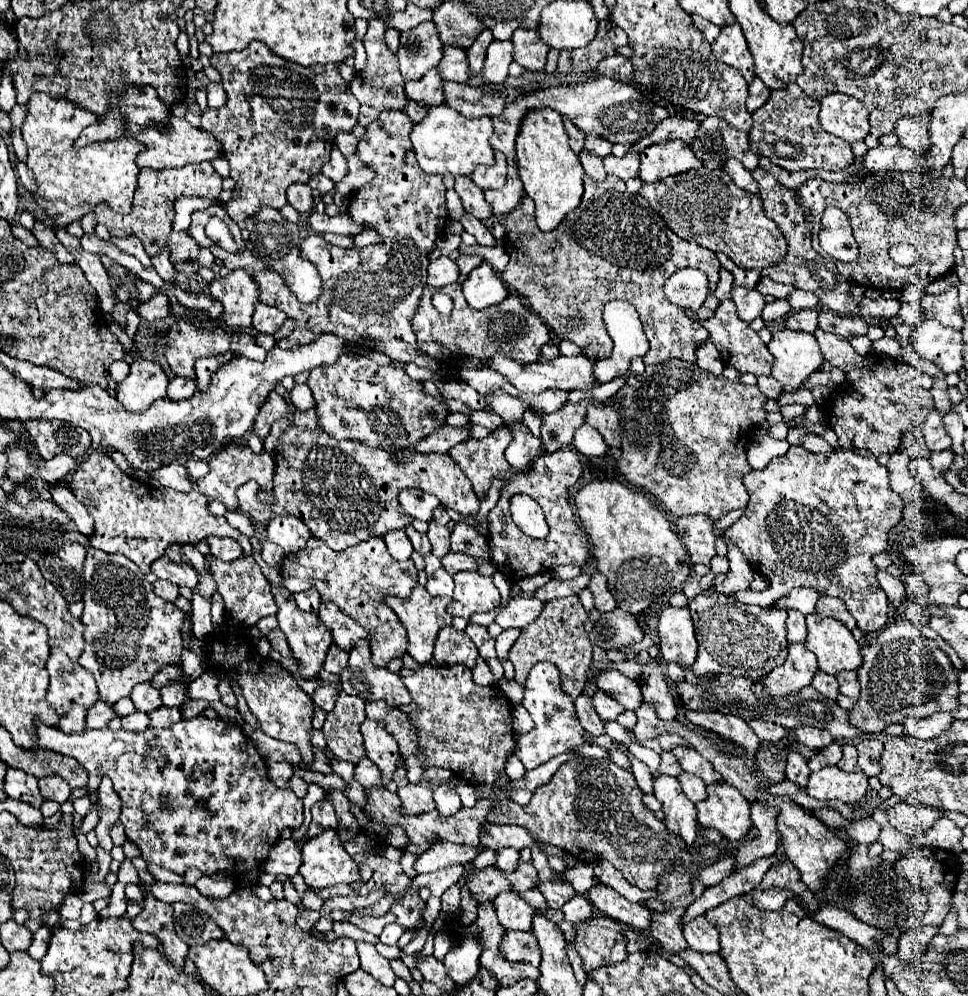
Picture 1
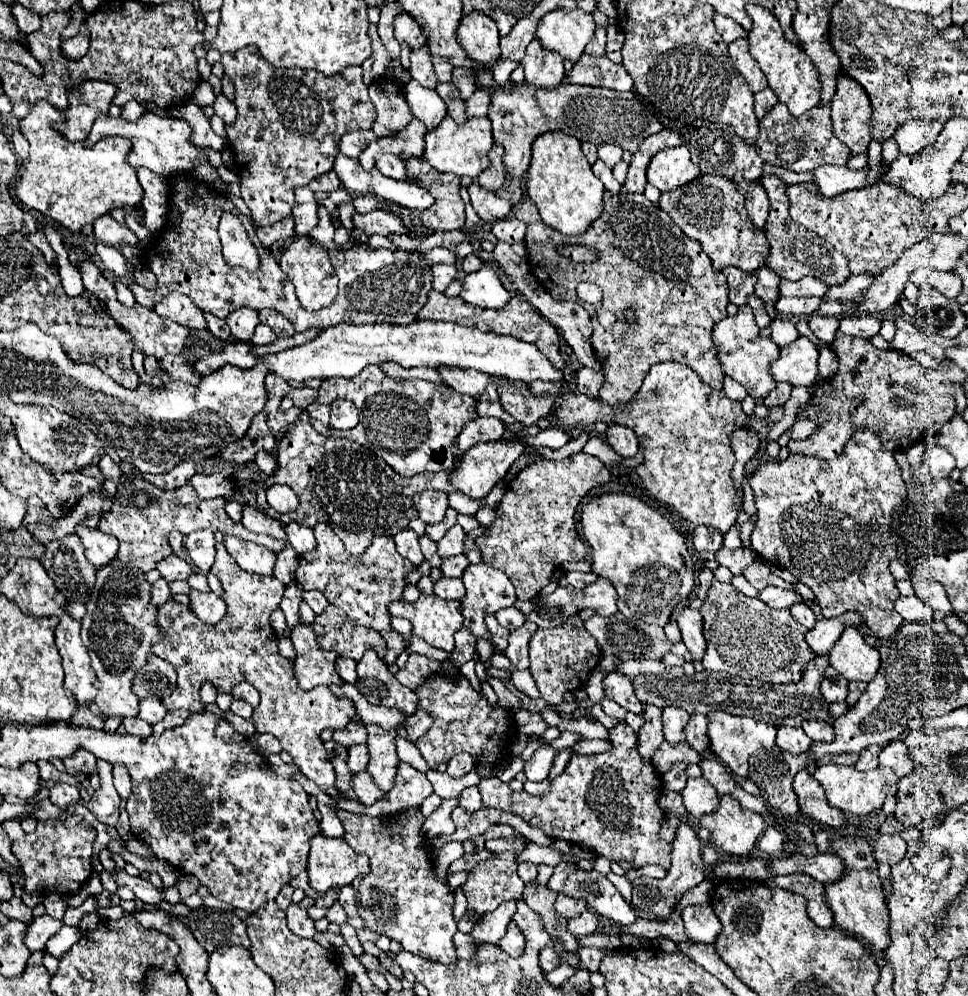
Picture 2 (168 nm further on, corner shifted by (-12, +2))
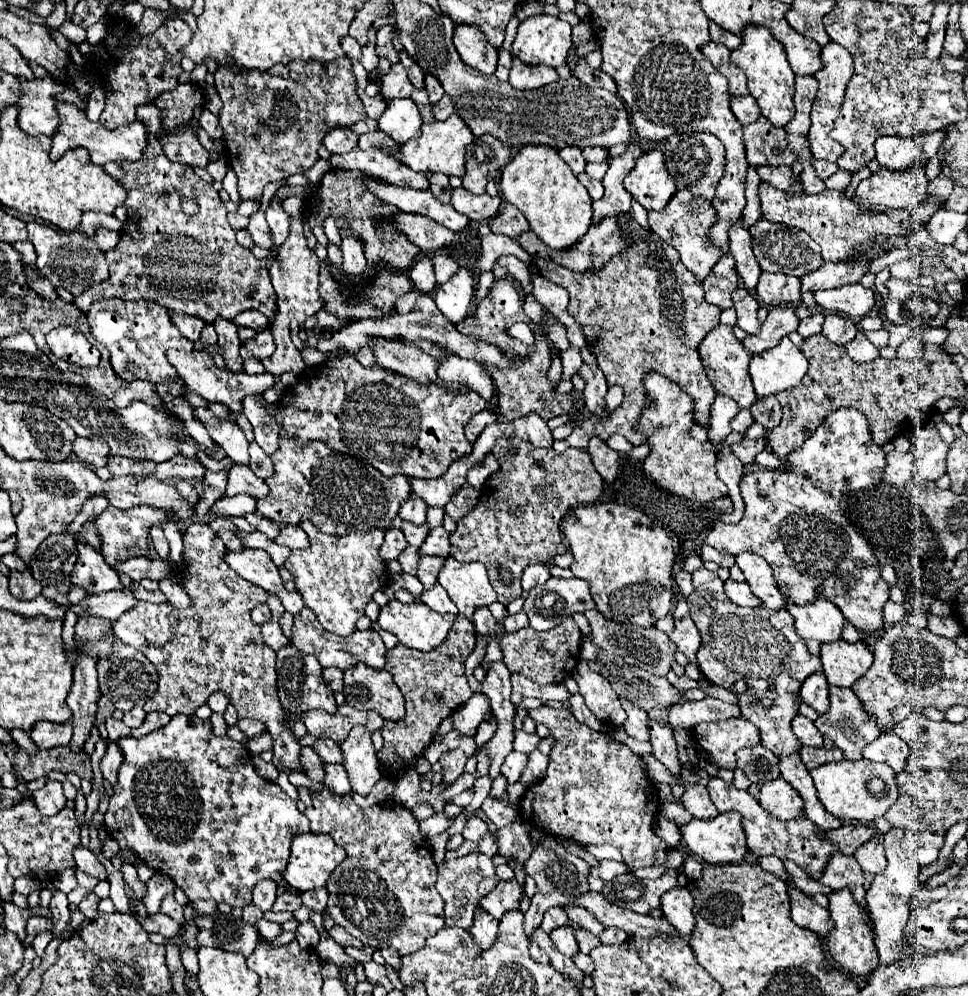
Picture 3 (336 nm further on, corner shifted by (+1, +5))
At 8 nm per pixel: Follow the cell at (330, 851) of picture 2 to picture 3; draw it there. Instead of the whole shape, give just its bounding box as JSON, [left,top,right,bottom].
[286,834,346,892]

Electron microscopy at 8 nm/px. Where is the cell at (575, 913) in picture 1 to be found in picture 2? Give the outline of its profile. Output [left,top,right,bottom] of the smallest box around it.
[567,911,597,937]

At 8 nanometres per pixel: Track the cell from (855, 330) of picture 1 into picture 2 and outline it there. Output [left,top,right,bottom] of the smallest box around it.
[839,315,881,339]

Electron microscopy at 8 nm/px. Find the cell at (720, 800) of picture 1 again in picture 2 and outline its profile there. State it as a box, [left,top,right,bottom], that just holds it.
[701,795,765,857]

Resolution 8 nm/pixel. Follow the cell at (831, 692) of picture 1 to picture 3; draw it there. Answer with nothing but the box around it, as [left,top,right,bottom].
[800,672,830,714]

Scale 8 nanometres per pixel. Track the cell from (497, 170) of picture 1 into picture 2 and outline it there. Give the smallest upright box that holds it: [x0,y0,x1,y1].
[477,145,509,193]

